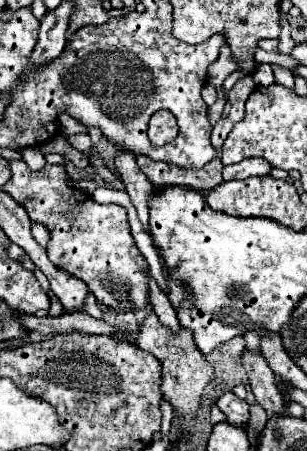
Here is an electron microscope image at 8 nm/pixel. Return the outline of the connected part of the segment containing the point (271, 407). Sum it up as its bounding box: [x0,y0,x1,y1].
[242,350,280,416]

